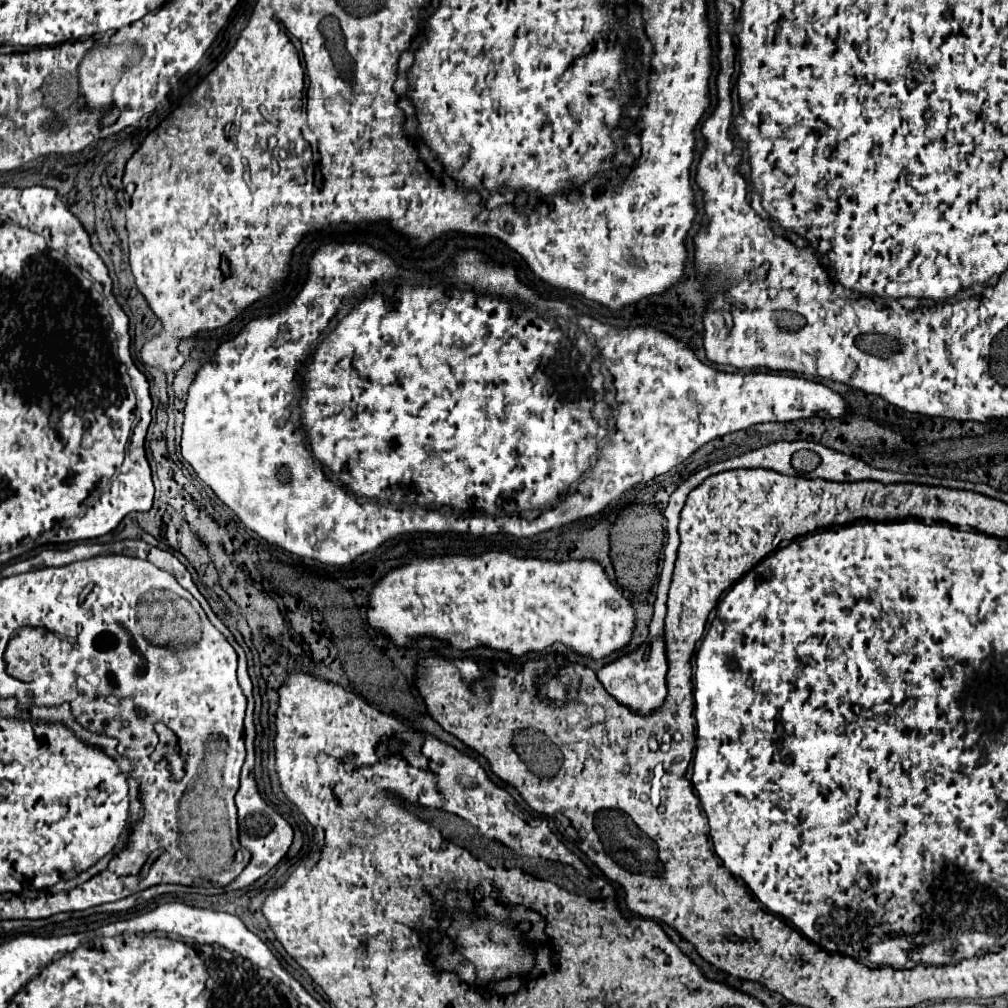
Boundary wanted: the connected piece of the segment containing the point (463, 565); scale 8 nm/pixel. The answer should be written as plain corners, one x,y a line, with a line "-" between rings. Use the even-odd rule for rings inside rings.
485,552
481,556
435,556
415,558
403,568
391,570
375,584
369,604
369,624
385,632
397,646
407,646
413,638
433,636
447,640
459,650
479,644
509,650
521,656
531,650
565,644
589,658
603,658
629,644
635,614
627,598
611,584
603,568
593,560
551,562
537,558
515,558
507,552

